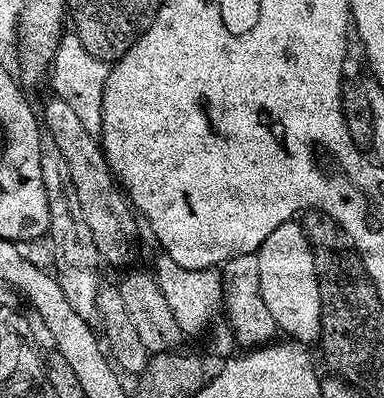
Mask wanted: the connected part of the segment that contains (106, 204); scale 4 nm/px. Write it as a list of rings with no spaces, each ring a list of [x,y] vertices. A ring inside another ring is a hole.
[[[50,96],[47,100],[46,114],[50,117],[49,137],[56,144],[56,148],[60,148],[64,164],[68,164],[68,173],[72,176],[76,196],[80,199],[84,221],[92,232],[92,240],[96,240],[99,259],[103,263],[111,262],[114,266],[124,265],[130,258],[134,241],[138,238],[140,222],[122,187],[118,185],[118,179],[110,170],[110,165],[106,163],[99,139],[84,129],[74,109],[57,96]]]

